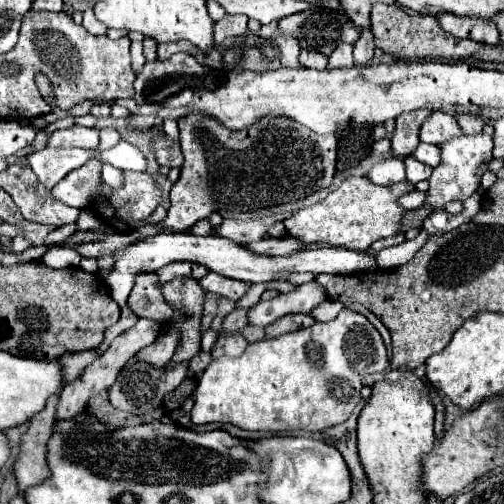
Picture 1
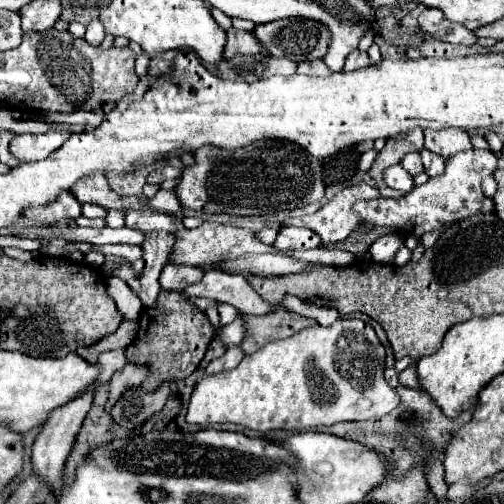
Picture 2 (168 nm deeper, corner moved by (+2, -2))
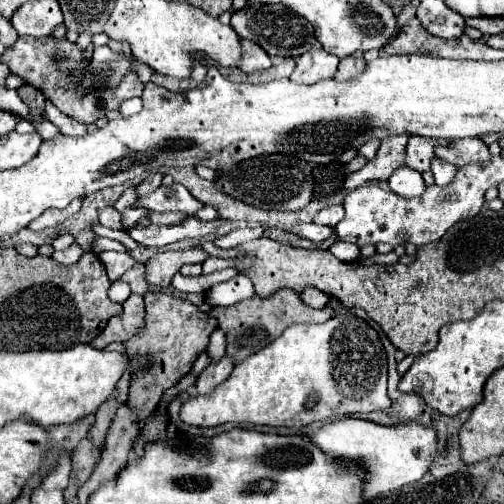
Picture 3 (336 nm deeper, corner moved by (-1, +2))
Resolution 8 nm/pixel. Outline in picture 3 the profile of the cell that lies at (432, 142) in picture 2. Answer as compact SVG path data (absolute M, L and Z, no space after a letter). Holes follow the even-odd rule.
M477 137L467 139L451 139L449 145L437 145L435 155L449 161L455 167L463 167L475 161L487 161L491 157L487 145Z

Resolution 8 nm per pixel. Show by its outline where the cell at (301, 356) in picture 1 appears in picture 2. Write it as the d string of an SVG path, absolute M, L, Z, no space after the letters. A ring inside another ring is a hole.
M336 319L334 325L306 327L300 333L272 341L264 349L246 355L242 363L226 373L206 375L192 391L186 421L196 425L208 423L236 423L254 431L268 429L296 429L308 431L340 421L376 419L400 403L398 393L384 381L384 347L374 329L360 319Z

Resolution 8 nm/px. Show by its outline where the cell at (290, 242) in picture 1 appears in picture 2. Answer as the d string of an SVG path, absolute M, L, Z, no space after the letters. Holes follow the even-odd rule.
M280 227L274 247L278 249L314 249L314 247L320 247L320 237L304 227L302 229Z

